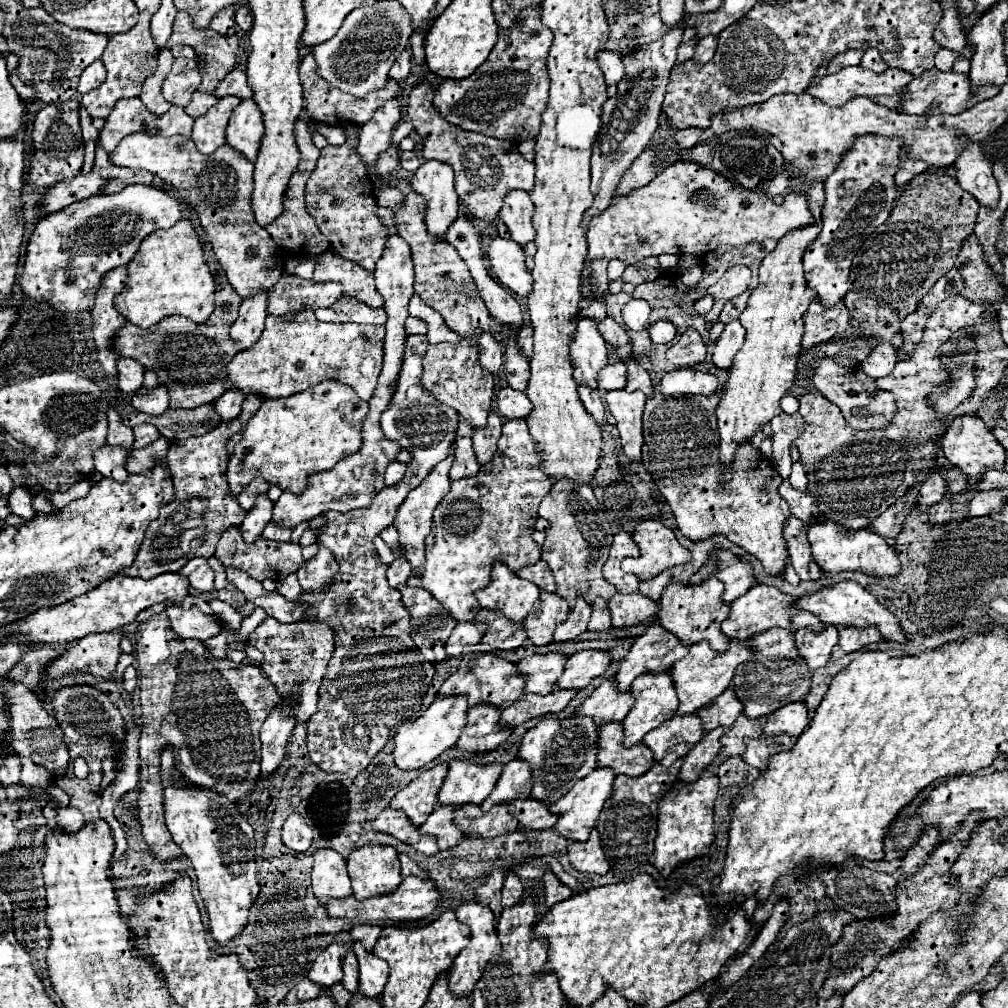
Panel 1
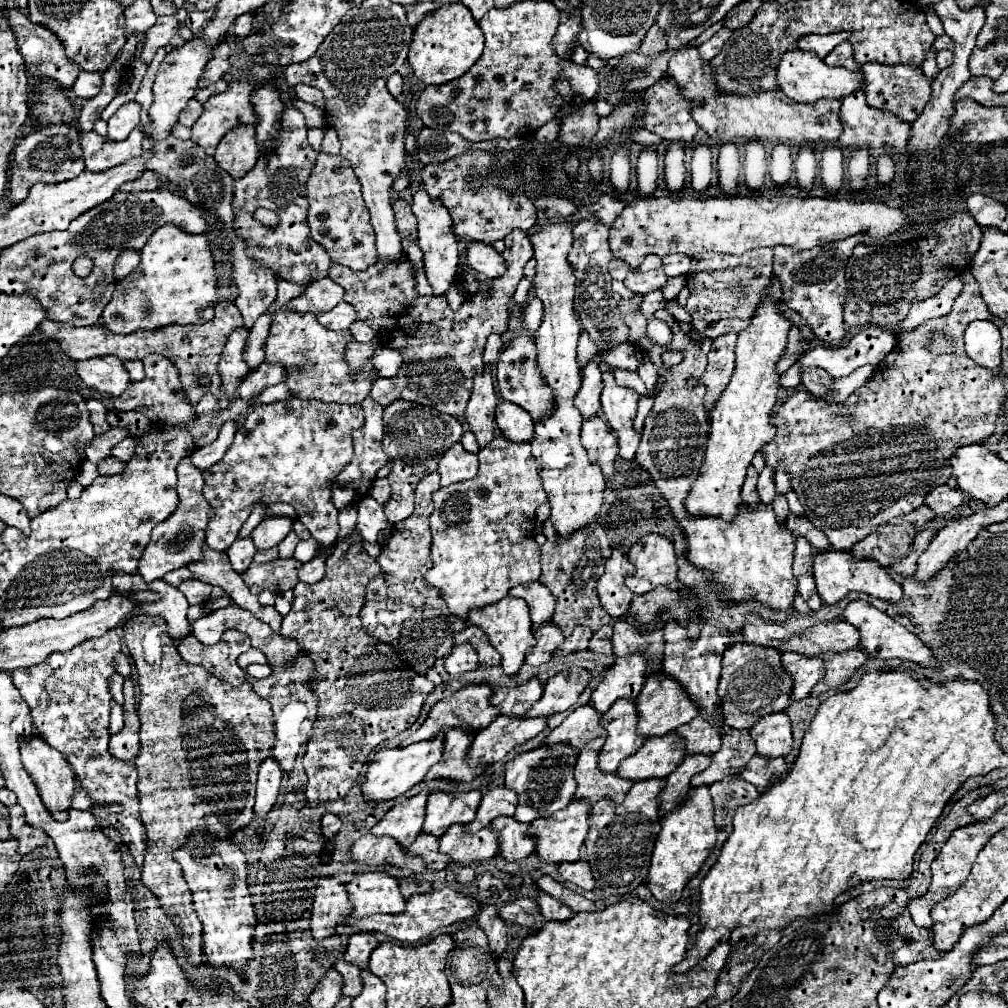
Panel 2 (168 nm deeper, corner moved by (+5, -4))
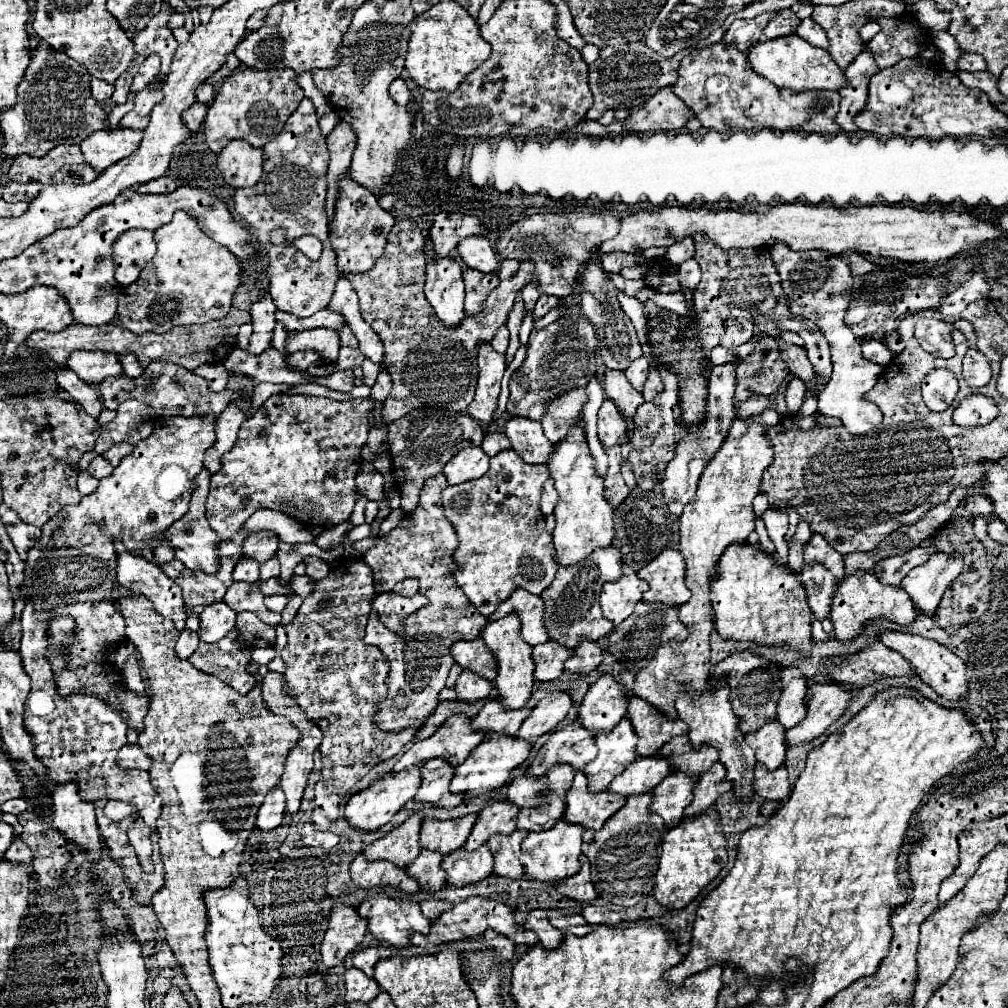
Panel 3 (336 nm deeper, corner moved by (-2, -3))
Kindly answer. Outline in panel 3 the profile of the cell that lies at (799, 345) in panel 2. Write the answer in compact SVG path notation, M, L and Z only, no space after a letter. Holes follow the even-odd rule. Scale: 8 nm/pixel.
M759 335L757 347L745 357L739 359L739 367L735 367L737 387L735 387L735 403L751 395L775 395L779 383L789 375L789 368L779 359L777 343L773 339L764 339Z

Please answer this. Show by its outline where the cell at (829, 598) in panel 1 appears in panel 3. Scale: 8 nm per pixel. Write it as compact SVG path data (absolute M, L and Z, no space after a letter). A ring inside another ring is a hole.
M885 631L881 635L881 641L897 651L899 655L903 655L907 661L913 663L915 671L919 673L919 677L931 687L935 689L937 695L945 697L945 699L951 699L951 701L959 701L959 699L967 699L967 669L965 669L965 663L953 655L947 647L931 641L931 639L925 639L925 637L919 637L919 635L909 635L909 633L897 633L897 631Z

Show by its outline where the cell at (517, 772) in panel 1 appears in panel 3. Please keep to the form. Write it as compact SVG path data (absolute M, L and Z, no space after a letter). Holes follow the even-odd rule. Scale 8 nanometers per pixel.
M499 801L499 803L487 805L477 815L473 831L471 831L471 835L469 835L467 843L465 843L465 849L475 851L483 843L487 843L487 839L491 835L495 835L495 833L509 835L511 831L515 831L515 819L517 819L517 809L515 809L513 803Z

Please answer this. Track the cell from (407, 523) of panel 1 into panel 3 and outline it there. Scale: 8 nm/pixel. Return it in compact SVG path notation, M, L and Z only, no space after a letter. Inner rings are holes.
M437 473L427 479L425 487L421 489L417 509L405 515L391 533L379 537L363 557L363 561L373 569L377 593L391 591L395 583L403 581L405 577L417 577L419 591L431 601L427 607L405 619L405 635L395 635L381 625L375 613L369 615L365 643L379 647L389 661L389 675L385 681L387 697L377 705L375 725L381 731L389 733L399 733L403 729L425 725L425 721L435 713L435 707L439 705L439 693L441 689L445 689L445 679L449 675L451 665L455 663L449 653L451 645L461 639L477 639L487 625L487 617L479 615L479 611L457 587L453 577L453 571L459 569L453 559L459 539L455 535L455 529L443 515L441 491L445 487L447 479L443 473Z

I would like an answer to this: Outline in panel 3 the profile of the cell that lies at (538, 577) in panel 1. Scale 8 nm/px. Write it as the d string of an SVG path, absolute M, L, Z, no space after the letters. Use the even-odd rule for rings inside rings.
M513 591L513 595L499 603L489 619L503 619L503 615L517 613L521 621L521 635L531 647L547 641L547 631L543 625L543 599L527 591Z

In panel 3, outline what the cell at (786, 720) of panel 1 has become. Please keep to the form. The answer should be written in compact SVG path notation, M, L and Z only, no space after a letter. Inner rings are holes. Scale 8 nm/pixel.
M769 721L755 733L745 735L747 745L755 751L755 757L759 763L763 763L769 771L777 769L785 761L785 729L779 725L779 721Z

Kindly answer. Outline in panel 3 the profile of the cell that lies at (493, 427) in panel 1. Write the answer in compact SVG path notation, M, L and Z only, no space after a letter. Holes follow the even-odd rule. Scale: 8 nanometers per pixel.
M481 343L477 351L477 367L479 367L477 391L475 391L475 399L469 405L469 415L479 423L489 425L493 421L493 413L497 409L497 401L501 393L505 355L493 351L489 343Z

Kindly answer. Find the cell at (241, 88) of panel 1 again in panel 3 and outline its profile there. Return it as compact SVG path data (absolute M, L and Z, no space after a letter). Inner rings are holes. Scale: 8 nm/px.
M201 83L201 85L197 87L197 93L195 93L195 95L197 95L197 101L199 101L199 103L205 103L205 105L207 105L207 103L213 101L215 89L213 89L211 85L207 85L207 83Z

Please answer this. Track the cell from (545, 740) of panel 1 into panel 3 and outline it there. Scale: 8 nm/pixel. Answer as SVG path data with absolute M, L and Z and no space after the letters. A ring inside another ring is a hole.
M557 765L551 767L543 777L529 777L521 775L515 779L515 805L519 807L517 815L517 829L523 831L547 831L555 827L555 823L563 817L565 811L565 793L571 787L575 769L571 765Z

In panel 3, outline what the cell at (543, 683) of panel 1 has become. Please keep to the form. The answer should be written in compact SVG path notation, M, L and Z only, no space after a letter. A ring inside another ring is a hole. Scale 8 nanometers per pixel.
M491 699L477 713L477 717L473 717L471 727L473 727L473 731L483 731L485 739L489 739L491 733L503 733L503 735L513 737L529 713L531 713L531 705L527 705L519 711L511 711L511 709L505 709L499 701Z

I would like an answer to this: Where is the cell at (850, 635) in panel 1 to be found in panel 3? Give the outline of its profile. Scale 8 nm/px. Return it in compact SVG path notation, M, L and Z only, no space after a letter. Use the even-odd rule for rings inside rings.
M841 683L811 685L807 689L807 715L797 727L787 731L787 745L803 745L823 735L841 717L849 699L851 695Z

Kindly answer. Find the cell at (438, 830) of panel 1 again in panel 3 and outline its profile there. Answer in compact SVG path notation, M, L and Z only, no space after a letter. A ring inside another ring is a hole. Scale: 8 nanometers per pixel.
M421 851L419 857L407 867L407 875L417 879L423 891L439 891L445 885L445 871L441 869L441 855L435 851Z

